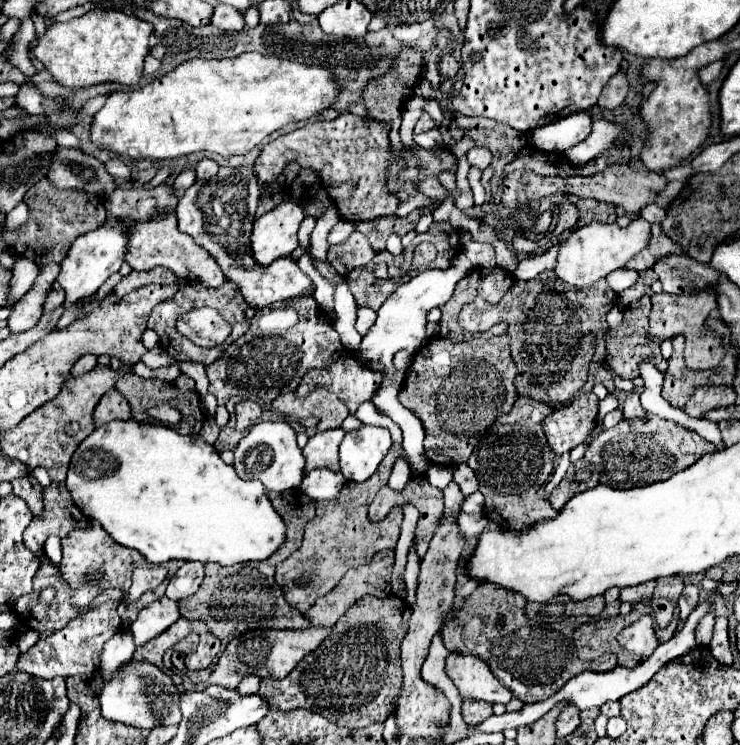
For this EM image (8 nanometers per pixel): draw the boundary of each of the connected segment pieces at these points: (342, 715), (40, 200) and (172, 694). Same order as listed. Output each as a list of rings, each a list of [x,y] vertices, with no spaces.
[[[395,596],[357,600],[333,626],[329,638],[305,656],[283,680],[261,678],[259,696],[265,696],[277,710],[303,708],[325,716],[345,728],[365,728],[383,722],[397,708],[403,684],[401,640],[407,632],[411,608]]]
[[[39,180],[35,186],[29,188],[23,202],[29,206],[29,222],[15,232],[1,232],[5,242],[17,252],[33,260],[41,260],[41,266],[57,262],[67,256],[71,242],[89,230],[99,228],[107,220],[107,210],[99,196],[89,196],[87,192],[77,190],[59,190],[49,184],[49,180]]]
[[[123,662],[109,680],[103,678],[101,690],[99,690],[99,702],[101,702],[101,716],[105,720],[123,722],[133,728],[155,728],[155,726],[171,726],[181,722],[181,710],[179,710],[179,698],[177,686],[171,682],[171,676],[165,674],[161,668],[149,662]]]

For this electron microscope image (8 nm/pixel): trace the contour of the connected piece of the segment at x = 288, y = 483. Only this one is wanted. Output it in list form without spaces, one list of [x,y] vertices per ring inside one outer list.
[[[259,422],[235,448],[233,468],[243,480],[261,480],[267,490],[287,492],[299,488],[305,476],[305,456],[297,446],[297,434],[287,422]]]

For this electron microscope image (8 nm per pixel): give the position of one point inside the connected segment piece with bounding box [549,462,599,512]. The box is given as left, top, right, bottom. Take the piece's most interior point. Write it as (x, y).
(569, 486)

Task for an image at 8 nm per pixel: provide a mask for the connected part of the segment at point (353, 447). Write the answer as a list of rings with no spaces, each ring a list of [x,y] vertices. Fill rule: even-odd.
[[[361,426],[355,432],[347,432],[341,446],[339,446],[339,462],[341,462],[341,474],[347,480],[355,480],[355,482],[365,482],[369,476],[373,476],[373,472],[377,470],[379,462],[383,460],[383,456],[389,452],[391,448],[391,434],[387,428],[379,428],[379,426]]]

